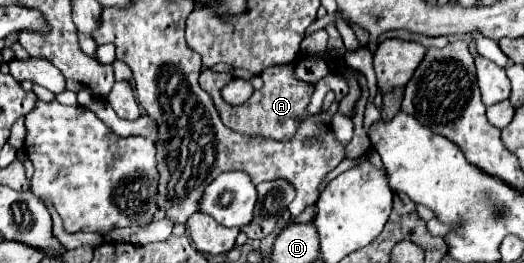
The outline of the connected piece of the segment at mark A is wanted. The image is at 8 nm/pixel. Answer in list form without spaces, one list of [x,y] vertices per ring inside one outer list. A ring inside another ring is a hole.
[[[286,64],[286,66],[274,66],[270,70],[264,70],[262,74],[264,80],[264,88],[256,90],[250,98],[250,102],[242,104],[242,106],[230,106],[226,102],[220,100],[220,90],[222,86],[230,80],[230,74],[220,74],[220,72],[212,72],[212,70],[204,70],[200,74],[200,86],[202,90],[206,90],[212,98],[212,102],[216,104],[222,122],[232,128],[234,132],[242,132],[242,134],[260,134],[260,136],[268,136],[274,140],[286,140],[292,138],[296,132],[296,126],[306,120],[306,106],[310,102],[310,96],[314,92],[312,84],[300,82],[294,78],[294,64]]]

